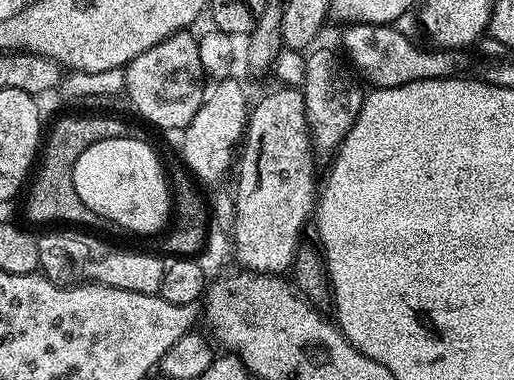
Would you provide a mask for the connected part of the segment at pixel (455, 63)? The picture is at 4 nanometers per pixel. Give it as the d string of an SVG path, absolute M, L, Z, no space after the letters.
M366 22L349 24L345 30L345 50L349 53L348 61L352 69L370 87L373 88L395 88L403 84L411 84L415 80L443 80L444 78L455 78L466 73L465 65L469 58L464 49L461 48L428 48L424 50L416 46L405 34L397 31L396 25L372 26Z

